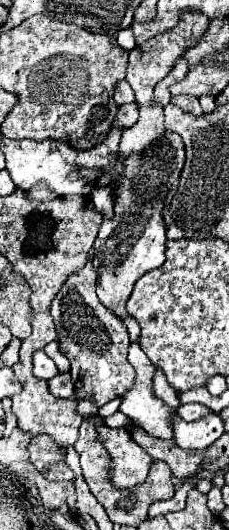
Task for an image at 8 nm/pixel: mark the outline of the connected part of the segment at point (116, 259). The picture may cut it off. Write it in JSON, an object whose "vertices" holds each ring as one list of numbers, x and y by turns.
{"vertices":[[165,132,165,140,159,142,157,150,159,150,157,156,143,156,141,154,141,156,131,156,125,162,125,172,113,182,113,186,115,186,115,218,113,220,103,220,99,236,97,236,95,246,93,246,95,248,93,266,95,266,95,272,97,272,97,296,99,296,101,304,105,304,113,314,117,314,125,322,125,326,131,334,131,340,139,338,139,324,127,314,125,302,131,296,133,286,143,276,143,272,149,272,151,268,157,268,165,262,165,242,167,242,167,238,165,238,165,222,163,222,161,210,163,210,165,194,169,192,171,182,177,182,177,178,183,170,183,160,185,160,183,140,175,132]]}

